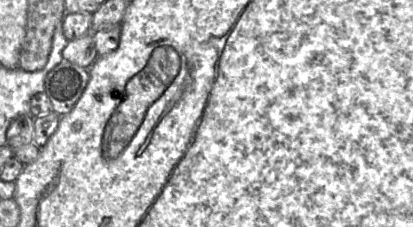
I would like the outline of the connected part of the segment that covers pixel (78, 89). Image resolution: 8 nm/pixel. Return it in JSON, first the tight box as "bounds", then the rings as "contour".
{"bounds":[44,59,89,116],"contour":[[[65,59],[49,71],[44,92],[52,103],[52,110],[60,116],[68,114],[82,96],[89,77],[89,68]]]}

